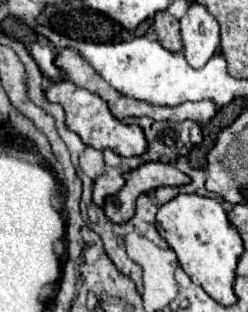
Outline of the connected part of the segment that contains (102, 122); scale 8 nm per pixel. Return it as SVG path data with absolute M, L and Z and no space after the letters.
M59 81L53 83L47 91L45 91L47 99L51 103L59 103L65 109L67 115L67 127L71 131L75 131L85 145L95 147L95 149L113 149L117 155L123 157L135 157L135 155L143 155L147 151L147 141L145 141L145 133L141 131L139 125L123 125L119 119L113 117L113 113L109 111L107 103L81 87L75 87L71 81Z

